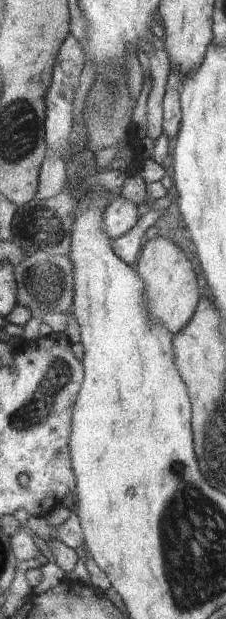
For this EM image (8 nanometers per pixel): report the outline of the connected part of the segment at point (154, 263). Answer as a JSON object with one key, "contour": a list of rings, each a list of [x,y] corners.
{"contour":[[[157,234],[154,238],[145,240],[135,267],[146,282],[146,299],[148,304],[151,302],[151,306],[155,306],[155,318],[167,322],[167,330],[171,330],[173,334],[179,332],[181,328],[184,329],[199,302],[199,288],[195,282],[195,272],[183,248],[179,248],[179,245],[171,239]]]}

